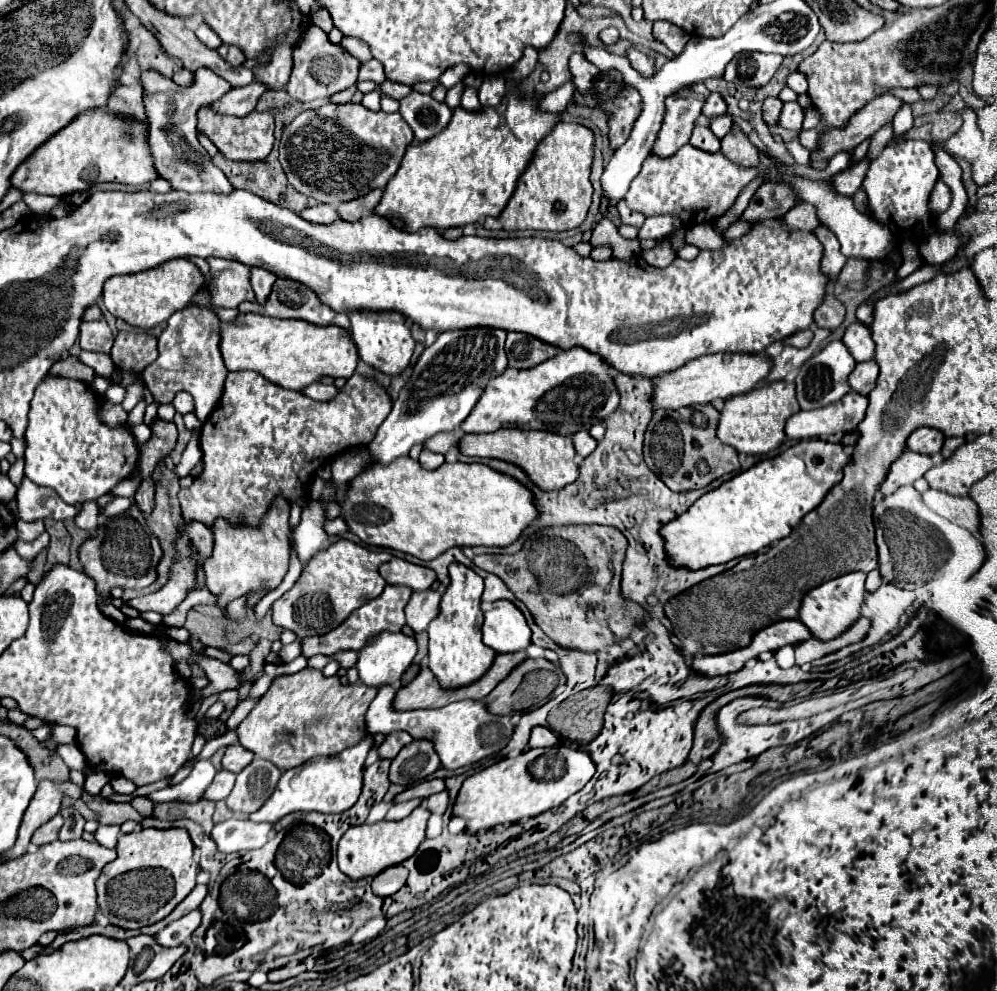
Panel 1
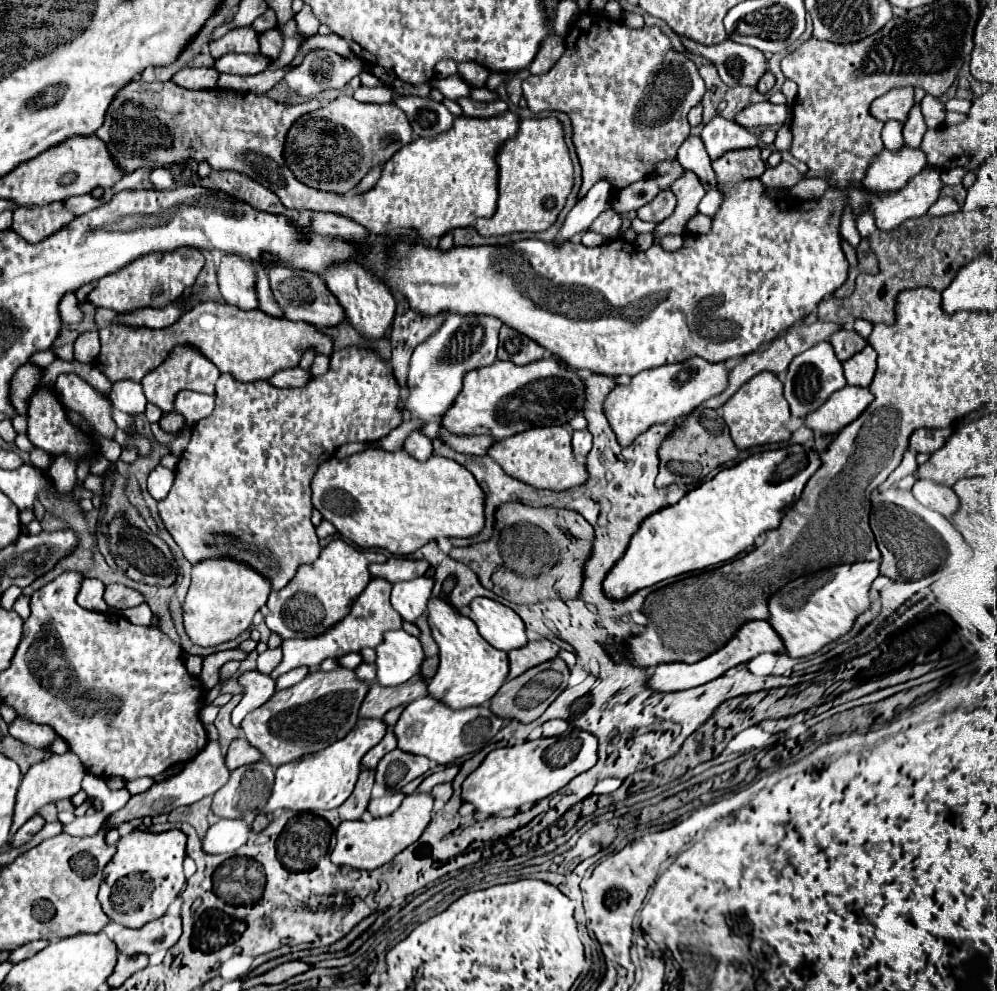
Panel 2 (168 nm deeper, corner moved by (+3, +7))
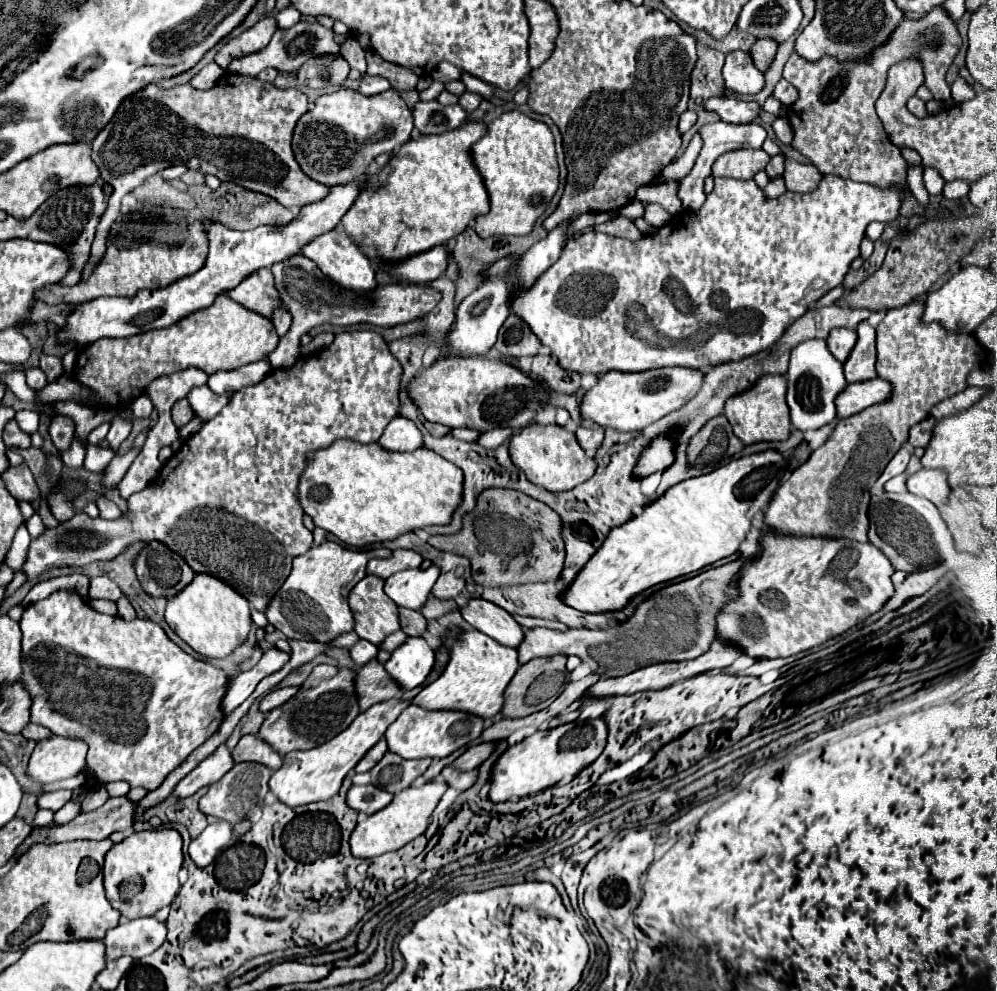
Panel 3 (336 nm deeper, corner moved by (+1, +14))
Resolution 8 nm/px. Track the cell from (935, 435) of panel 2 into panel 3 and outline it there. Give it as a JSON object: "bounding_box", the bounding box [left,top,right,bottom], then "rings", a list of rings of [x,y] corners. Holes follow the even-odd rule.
{"bounding_box":[908,416,936,448],"rings":[[[928,416],[926,420],[922,420],[922,422],[918,422],[916,426],[912,426],[912,428],[910,428],[910,438],[908,438],[908,442],[910,442],[912,446],[922,446],[922,448],[926,448],[928,442],[930,442],[930,438],[932,438],[932,428],[934,428],[934,424],[936,424],[936,418]]]}

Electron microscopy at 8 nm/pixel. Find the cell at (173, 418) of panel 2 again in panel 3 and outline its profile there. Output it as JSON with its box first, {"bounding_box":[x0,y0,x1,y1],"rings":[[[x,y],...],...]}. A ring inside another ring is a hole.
{"bounding_box":[172,398,194,428],"rings":[[[186,398],[178,400],[178,402],[172,406],[172,420],[174,420],[174,424],[176,424],[178,428],[184,426],[184,424],[188,424],[192,418],[194,418],[194,410],[192,410],[192,406],[188,404]]]}

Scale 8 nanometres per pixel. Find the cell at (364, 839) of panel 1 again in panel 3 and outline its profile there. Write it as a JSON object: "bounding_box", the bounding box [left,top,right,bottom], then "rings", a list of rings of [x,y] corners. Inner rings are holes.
{"bounding_box":[350,782,448,858],"rings":[[[426,782],[422,786],[410,786],[406,790],[402,790],[400,794],[394,796],[394,800],[378,810],[376,814],[370,814],[366,820],[358,822],[358,826],[352,832],[350,838],[350,848],[352,848],[352,856],[356,858],[374,858],[386,852],[394,852],[400,850],[402,846],[406,846],[408,842],[412,842],[414,838],[418,838],[420,834],[424,834],[424,830],[428,828],[428,818],[432,816],[436,804],[440,802],[442,794],[446,792],[448,784],[446,782]]]}

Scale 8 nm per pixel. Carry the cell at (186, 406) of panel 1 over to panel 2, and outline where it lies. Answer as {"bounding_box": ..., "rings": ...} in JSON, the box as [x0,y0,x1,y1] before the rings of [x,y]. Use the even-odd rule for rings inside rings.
{"bounding_box":[174,391,214,425],"rings":[[[180,391],[176,395],[174,411],[180,413],[190,425],[208,417],[212,413],[212,409],[214,409],[212,395],[202,395],[202,393],[194,393],[194,391]]]}

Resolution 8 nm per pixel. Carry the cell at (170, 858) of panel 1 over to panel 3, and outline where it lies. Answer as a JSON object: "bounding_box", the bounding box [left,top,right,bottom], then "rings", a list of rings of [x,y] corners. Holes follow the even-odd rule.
{"bounding_box":[104,830,182,920],"rings":[[[146,830],[134,832],[120,844],[114,844],[104,862],[104,888],[112,908],[120,910],[122,916],[134,920],[152,916],[164,906],[170,906],[180,882],[178,872],[182,868],[182,838],[176,830]]]}

